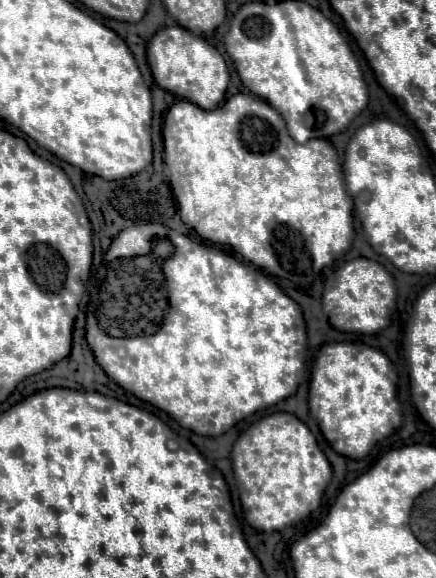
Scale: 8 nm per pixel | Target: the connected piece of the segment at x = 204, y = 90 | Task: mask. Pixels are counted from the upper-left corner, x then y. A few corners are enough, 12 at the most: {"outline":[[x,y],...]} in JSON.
{"outline":[[179,25],[147,47],[155,83],[203,109],[225,99],[221,53]]}

